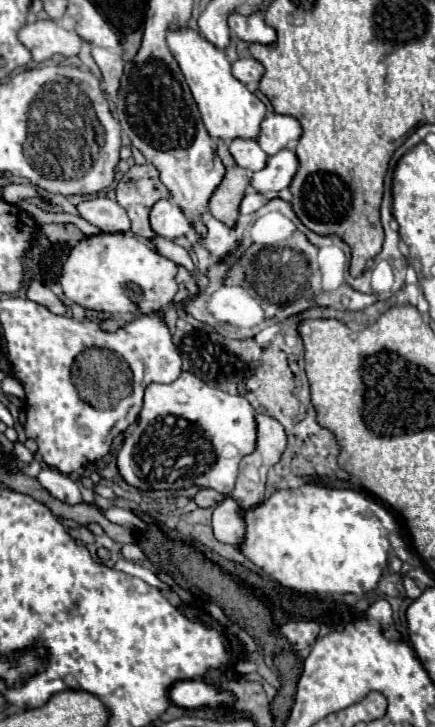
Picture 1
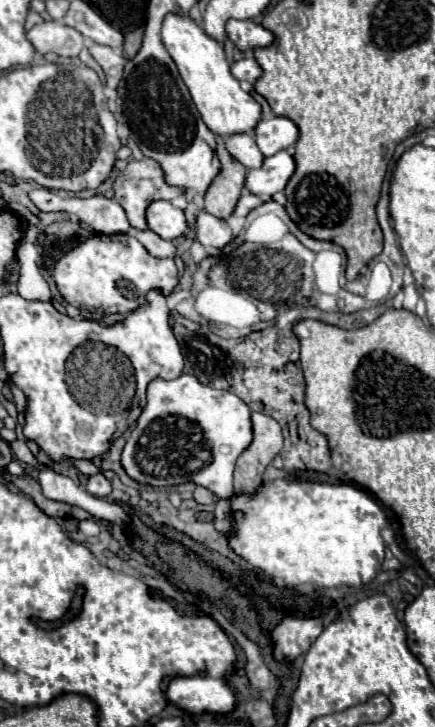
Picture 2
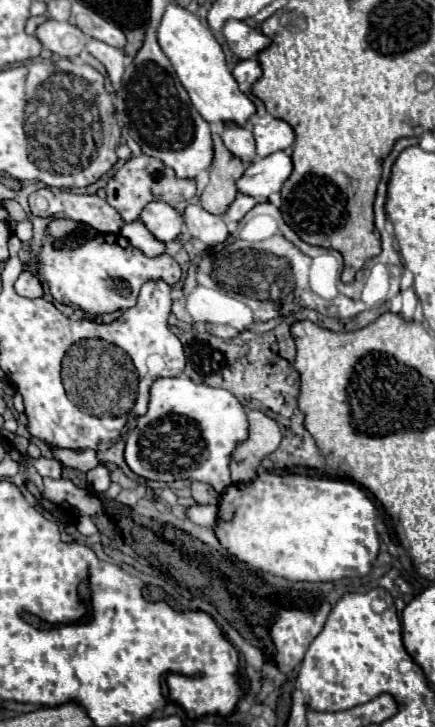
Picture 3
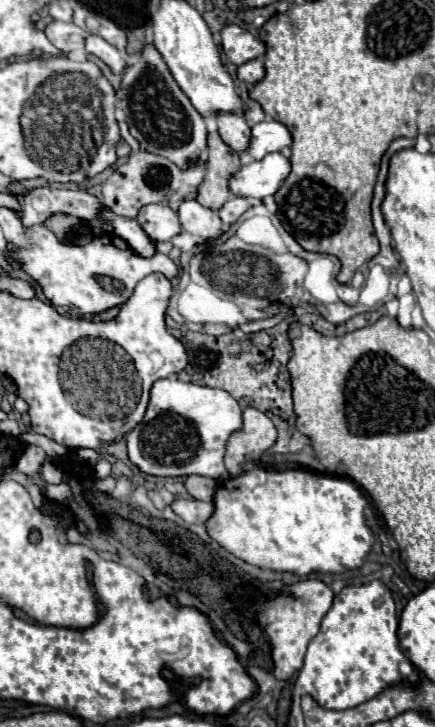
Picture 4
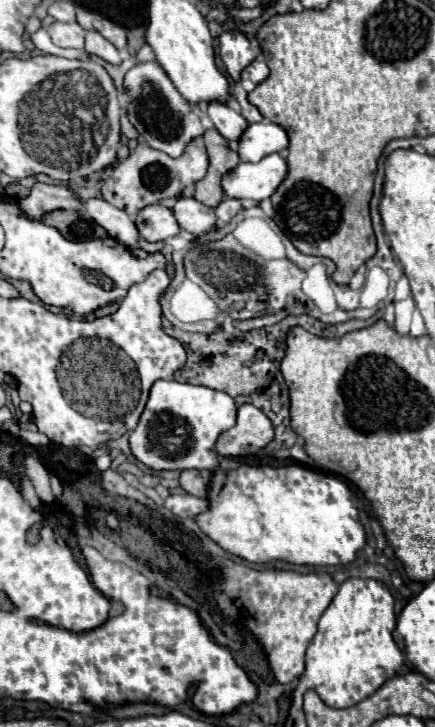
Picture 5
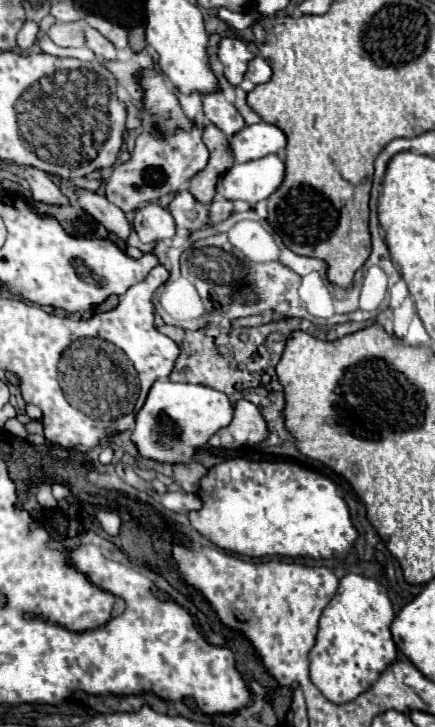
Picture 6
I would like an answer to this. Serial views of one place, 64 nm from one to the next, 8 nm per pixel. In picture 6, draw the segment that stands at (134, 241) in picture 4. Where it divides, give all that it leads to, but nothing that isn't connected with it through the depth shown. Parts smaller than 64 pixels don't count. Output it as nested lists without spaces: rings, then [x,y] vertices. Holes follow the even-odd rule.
[[[80,190],[78,200],[80,200],[80,206],[92,218],[96,218],[108,232],[112,232],[116,238],[126,240],[130,236],[132,226],[130,226],[126,214],[120,208],[116,208],[112,202],[108,202],[106,196],[100,196],[100,194],[88,192],[88,190]]]

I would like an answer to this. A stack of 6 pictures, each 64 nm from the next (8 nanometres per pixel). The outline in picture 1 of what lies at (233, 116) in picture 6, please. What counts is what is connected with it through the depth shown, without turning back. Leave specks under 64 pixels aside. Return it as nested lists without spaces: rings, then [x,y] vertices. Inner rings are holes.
[[[236,138],[230,142],[230,154],[234,156],[236,164],[240,164],[240,168],[250,172],[258,172],[268,160],[268,154],[258,146],[256,140],[244,138]]]

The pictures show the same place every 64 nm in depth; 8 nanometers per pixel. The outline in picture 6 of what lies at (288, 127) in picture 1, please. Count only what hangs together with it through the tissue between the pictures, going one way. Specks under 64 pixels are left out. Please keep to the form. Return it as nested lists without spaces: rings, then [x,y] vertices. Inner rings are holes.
[[[258,122],[244,126],[238,134],[234,134],[230,146],[236,162],[250,162],[282,150],[286,146],[286,136],[274,124]]]

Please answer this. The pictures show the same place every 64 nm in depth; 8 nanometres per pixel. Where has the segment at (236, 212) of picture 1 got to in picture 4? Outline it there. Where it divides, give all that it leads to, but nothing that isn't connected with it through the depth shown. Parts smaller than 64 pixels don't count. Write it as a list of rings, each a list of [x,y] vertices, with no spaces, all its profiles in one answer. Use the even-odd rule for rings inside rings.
[[[218,132],[208,134],[208,162],[206,162],[206,178],[198,188],[196,200],[210,208],[220,210],[232,196],[228,188],[228,180],[240,170],[240,154],[230,150]]]

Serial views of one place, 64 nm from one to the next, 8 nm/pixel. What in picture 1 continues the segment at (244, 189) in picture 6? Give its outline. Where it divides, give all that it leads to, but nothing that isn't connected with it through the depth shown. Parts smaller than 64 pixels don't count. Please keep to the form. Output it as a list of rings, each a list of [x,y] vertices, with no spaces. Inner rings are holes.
[[[284,148],[278,154],[274,154],[272,158],[268,158],[268,164],[264,170],[254,172],[252,174],[252,188],[260,194],[266,194],[270,190],[280,192],[284,188],[288,188],[288,184],[292,182],[292,176],[298,170],[298,158],[292,150]]]

